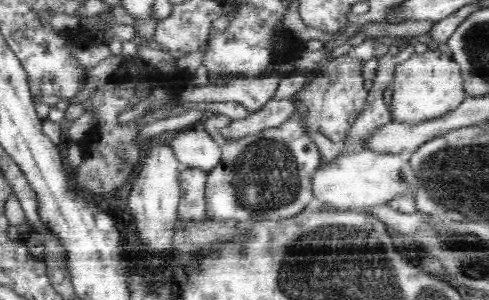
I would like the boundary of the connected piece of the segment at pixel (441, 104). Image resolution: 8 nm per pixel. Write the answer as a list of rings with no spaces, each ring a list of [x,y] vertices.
[[[430,46],[425,54],[415,53],[395,68],[391,86],[393,100],[389,104],[392,115],[390,120],[419,124],[419,122],[440,118],[456,110],[461,102],[468,98],[463,84],[460,67],[452,56],[441,53],[434,46]]]

